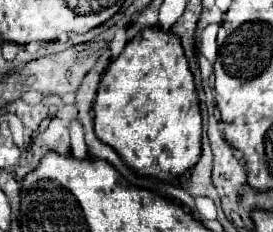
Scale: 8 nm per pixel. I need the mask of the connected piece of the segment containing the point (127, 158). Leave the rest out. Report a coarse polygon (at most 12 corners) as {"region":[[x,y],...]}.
{"region":[[146,28],[110,62],[94,130],[138,176],[202,154],[192,72]]}

